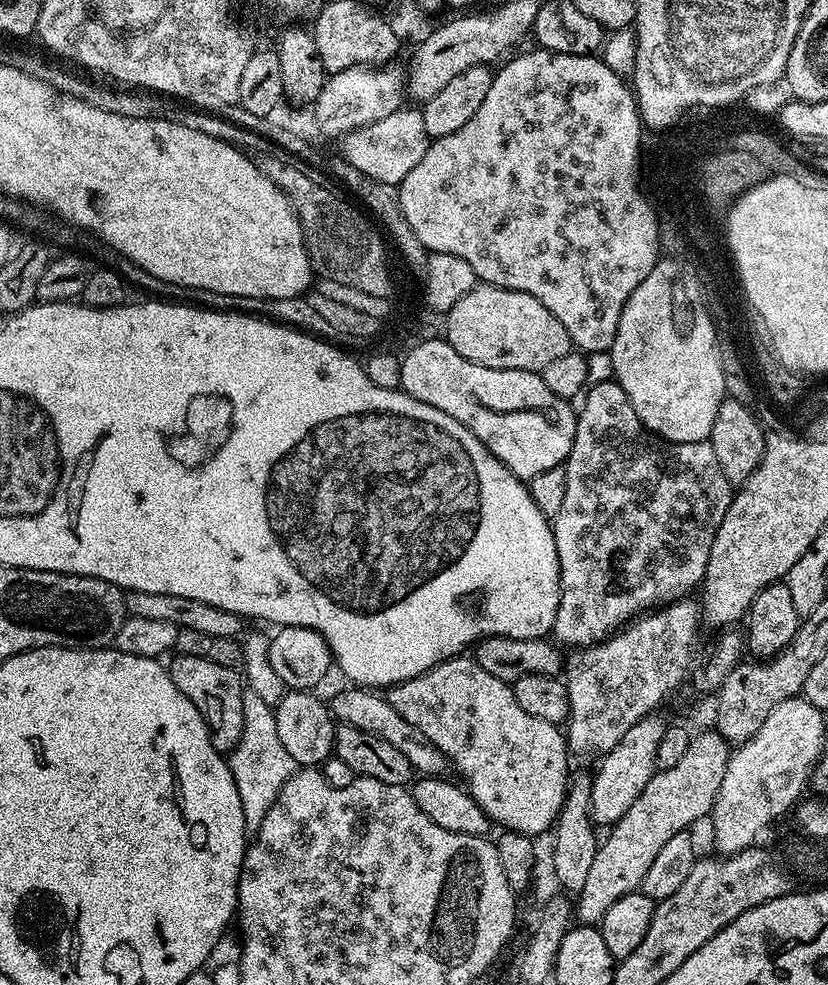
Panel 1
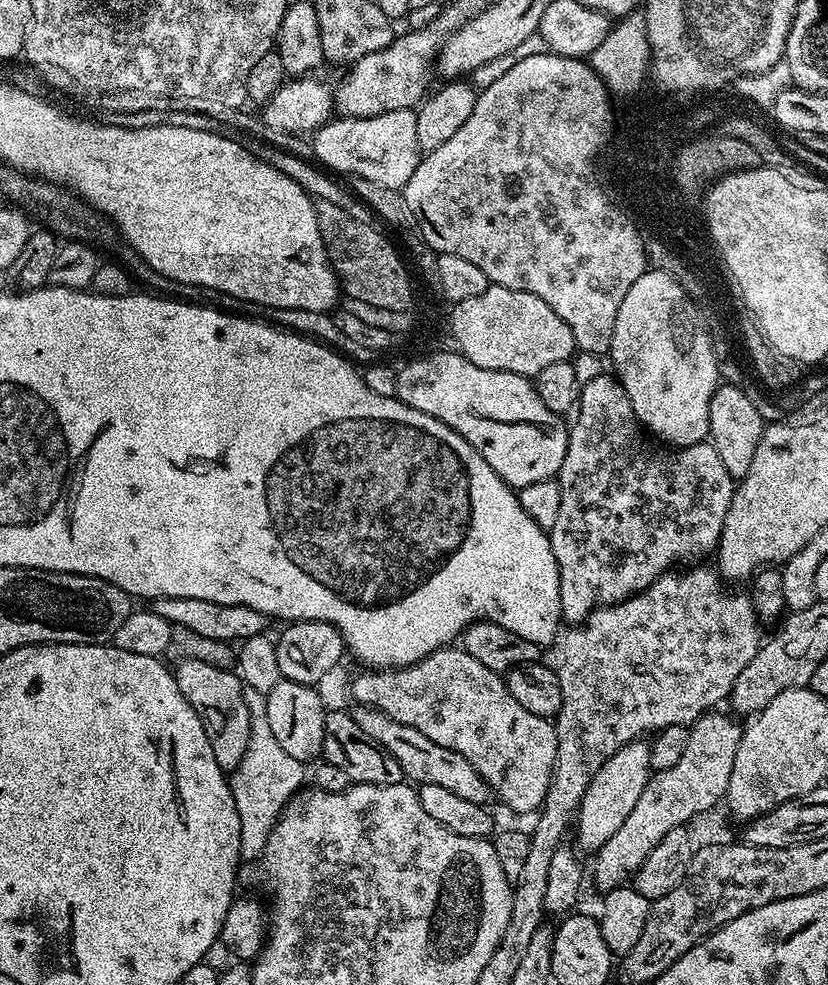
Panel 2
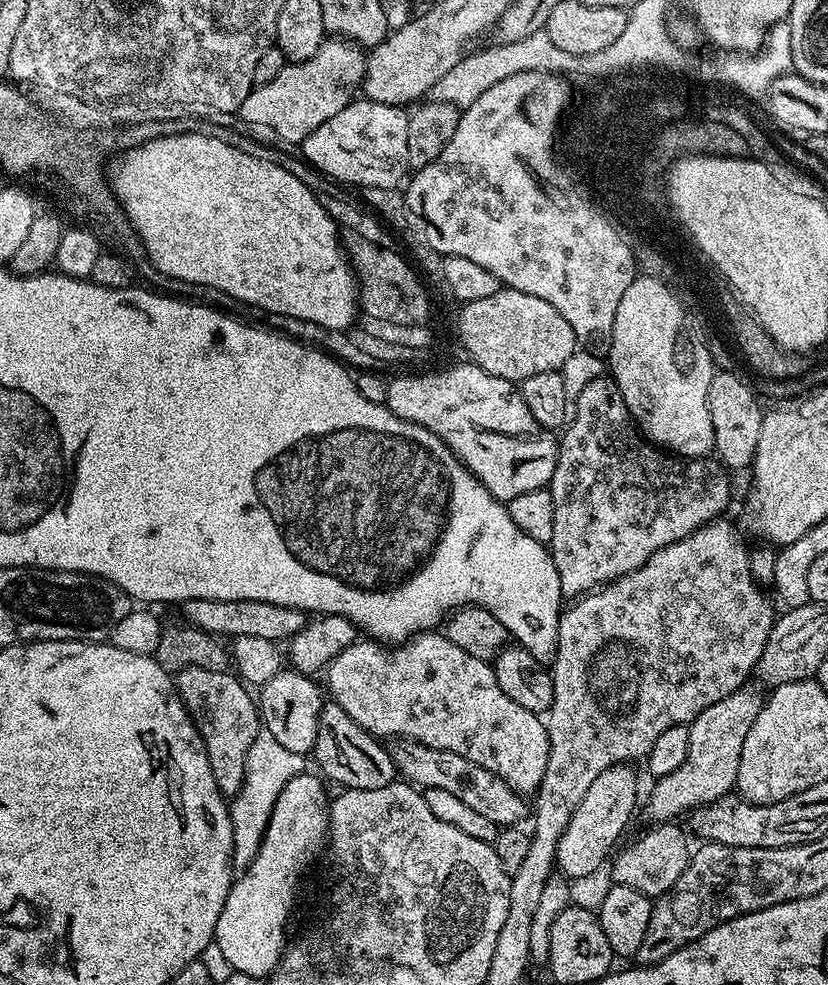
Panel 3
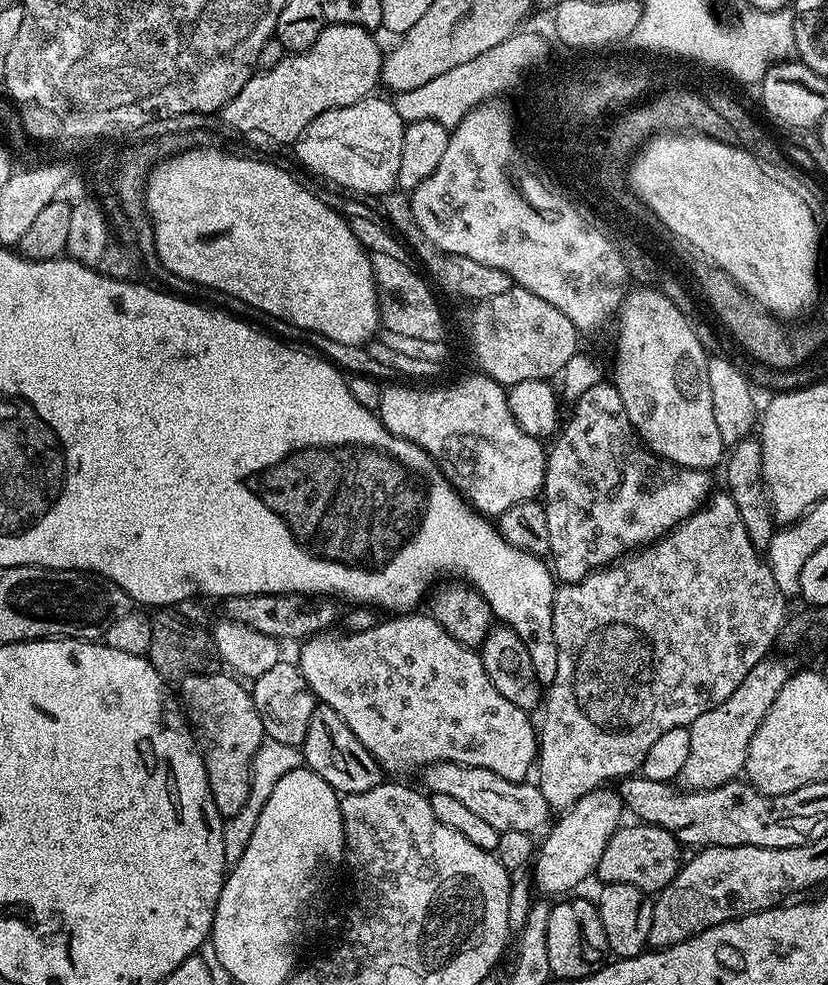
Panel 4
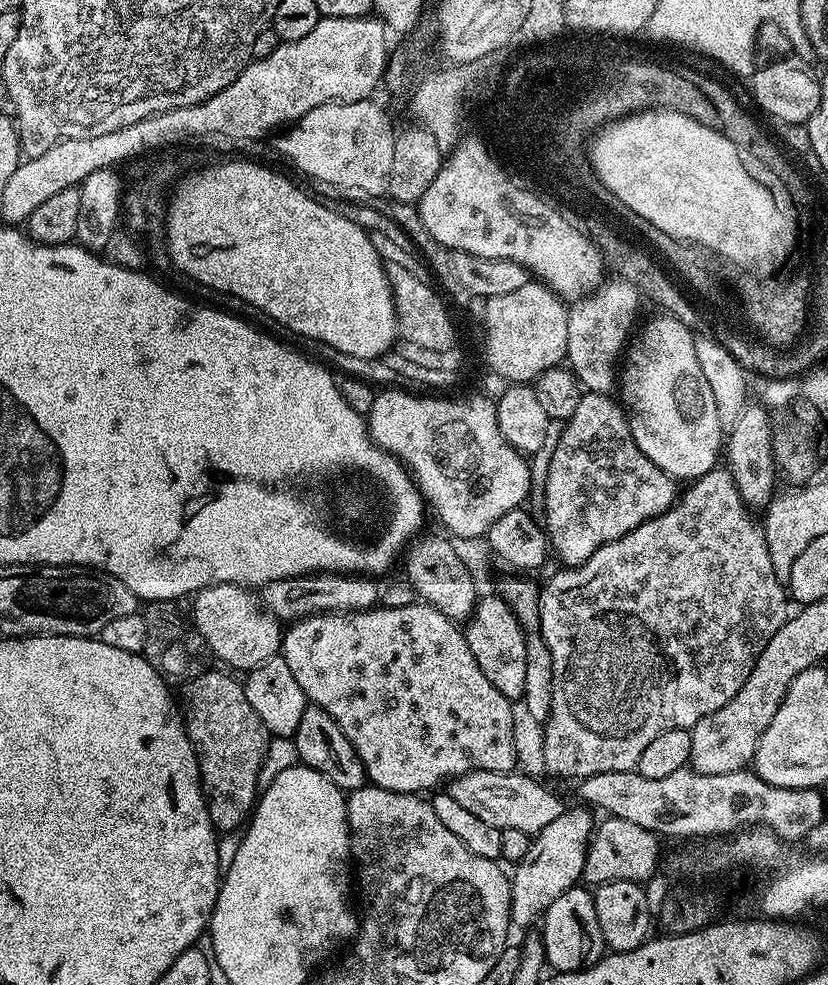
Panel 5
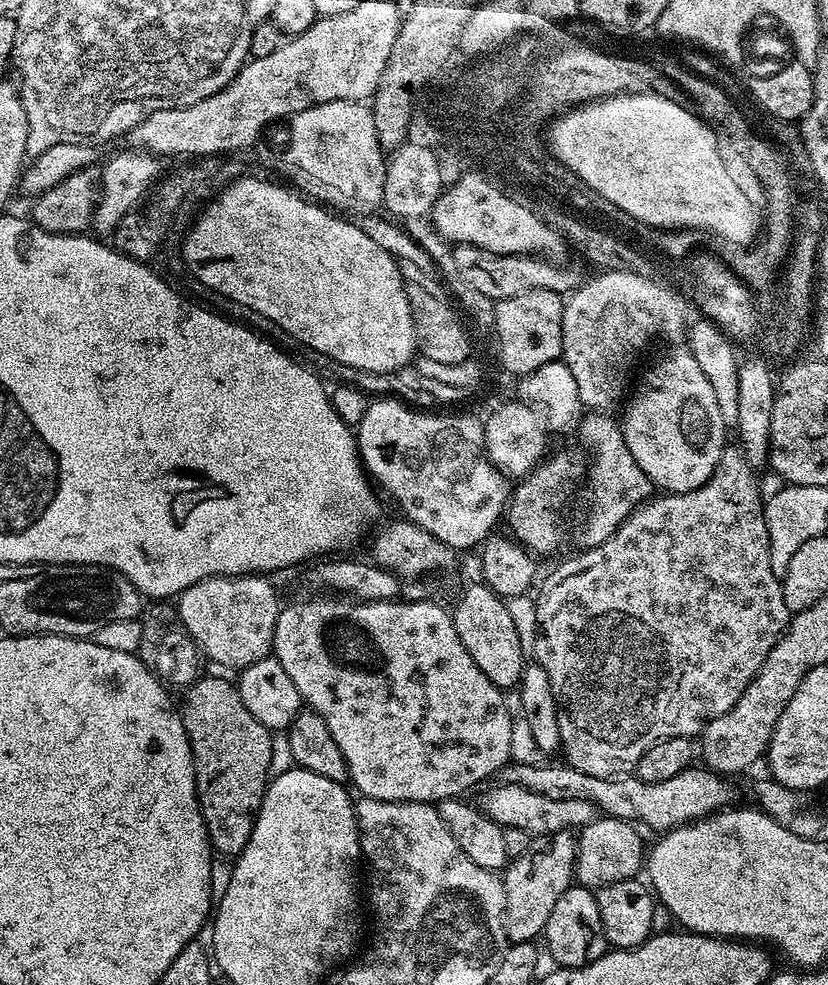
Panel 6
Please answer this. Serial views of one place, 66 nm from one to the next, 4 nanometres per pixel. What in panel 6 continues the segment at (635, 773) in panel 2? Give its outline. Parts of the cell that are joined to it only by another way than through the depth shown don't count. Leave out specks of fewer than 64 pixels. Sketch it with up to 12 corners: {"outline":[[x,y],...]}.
{"outline":[[576,836],[535,837],[503,869],[504,935],[535,941],[573,887]]}

